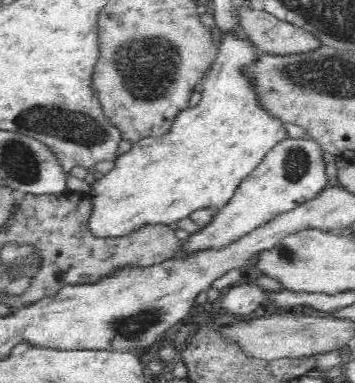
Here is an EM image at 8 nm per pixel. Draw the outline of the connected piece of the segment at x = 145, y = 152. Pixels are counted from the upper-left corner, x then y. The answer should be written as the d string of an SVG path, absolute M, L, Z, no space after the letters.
M232 33L224 34L218 46L218 59L212 62L212 68L198 82L200 102L179 110L162 134L146 135L132 142L128 152L113 158L112 170L89 178L90 193L86 196L90 198L91 209L85 220L85 232L105 240L125 238L144 226L176 224L195 210L221 208L233 198L240 183L262 162L272 146L288 137L283 123L257 104L249 80L239 73L242 65L256 61L262 53L245 36Z

